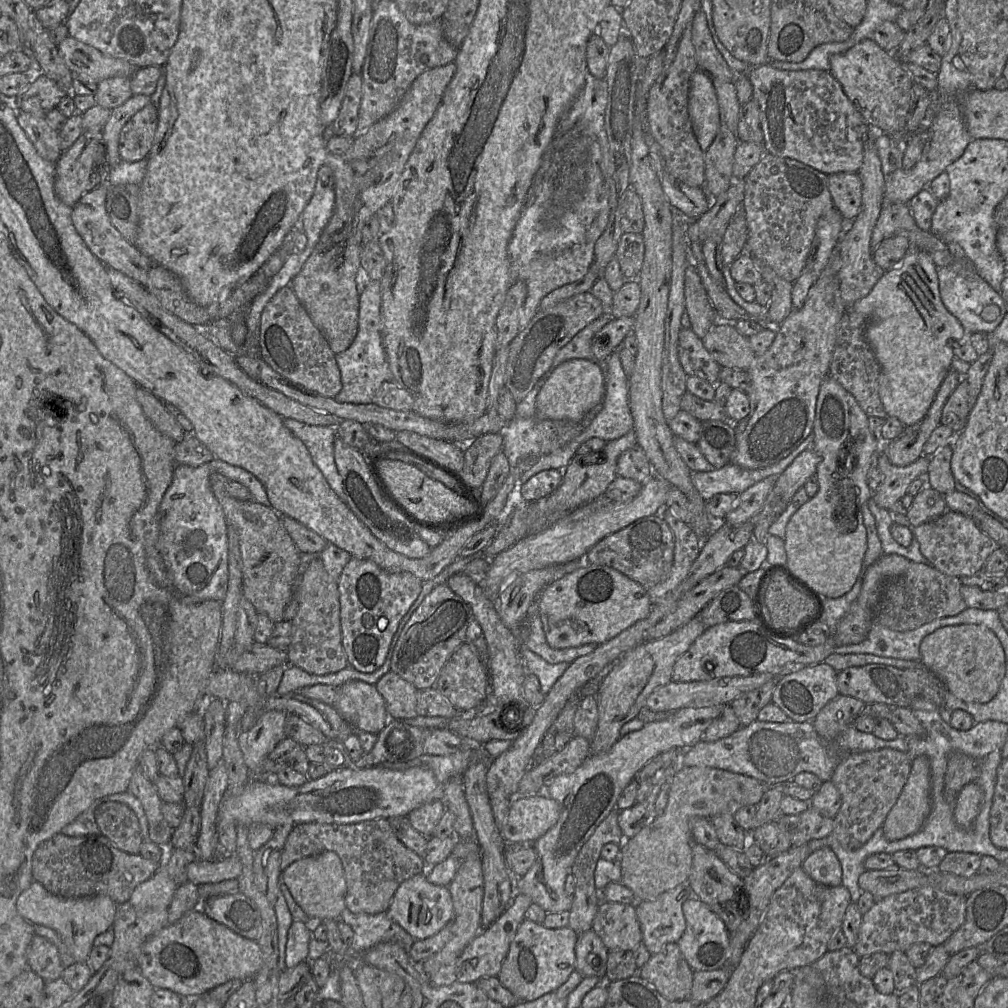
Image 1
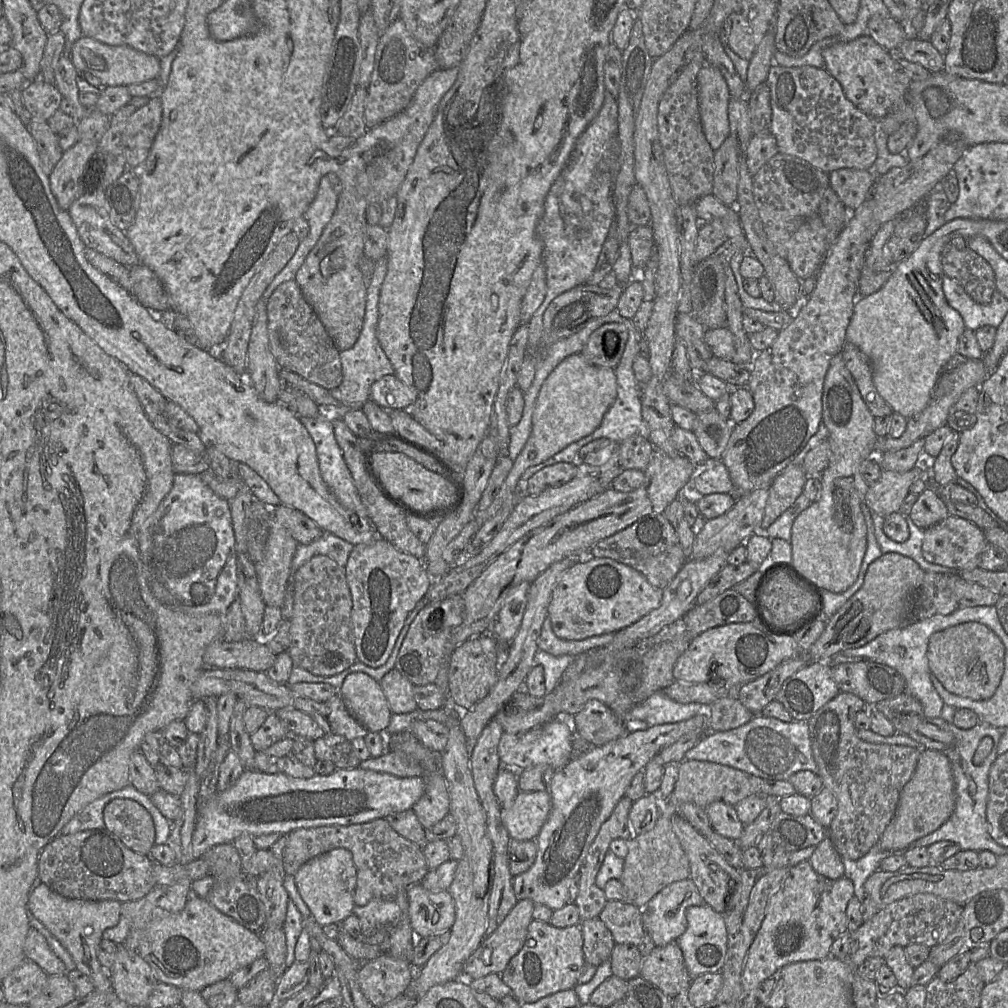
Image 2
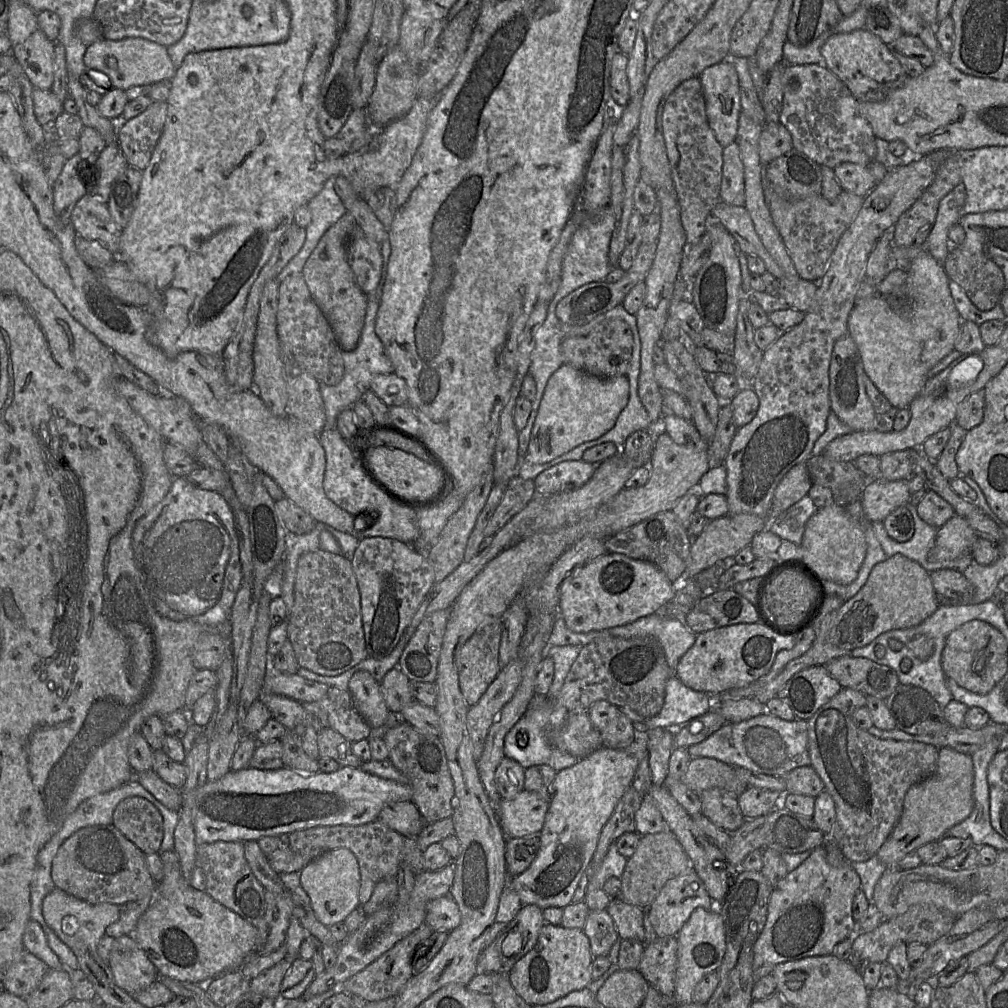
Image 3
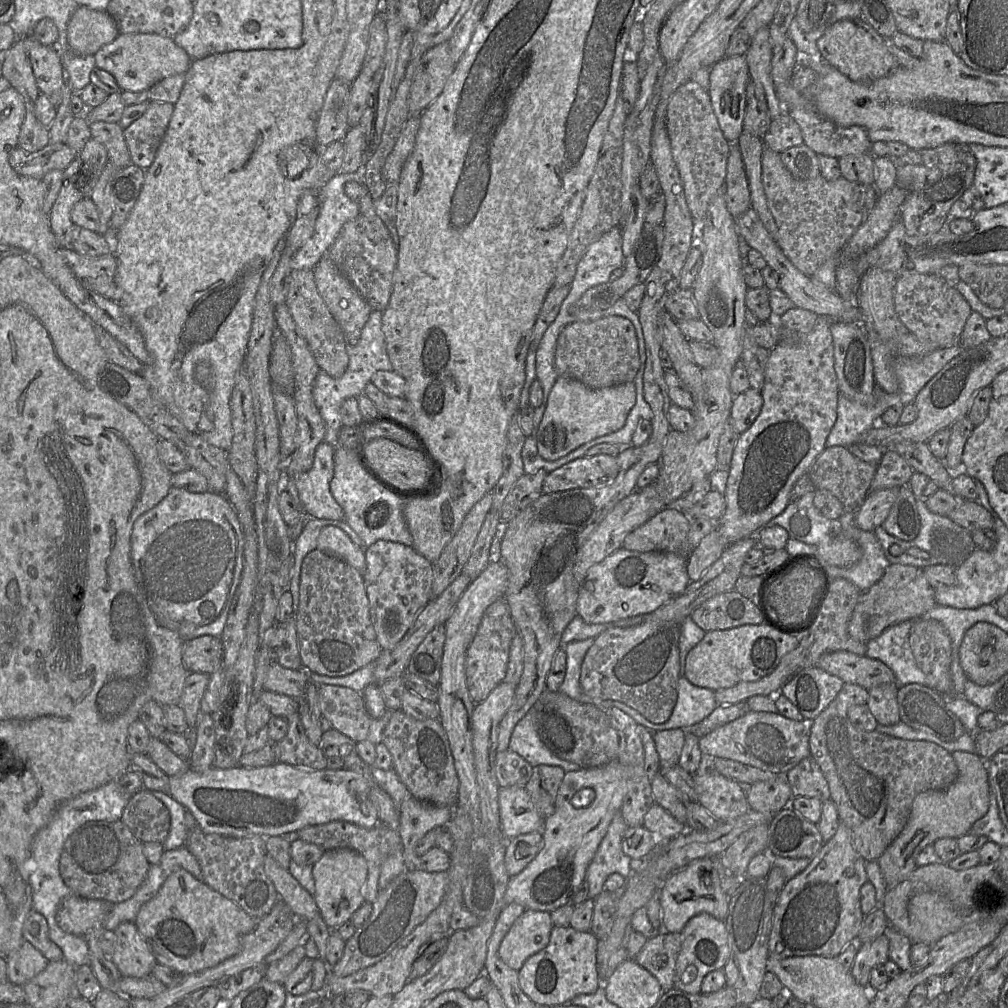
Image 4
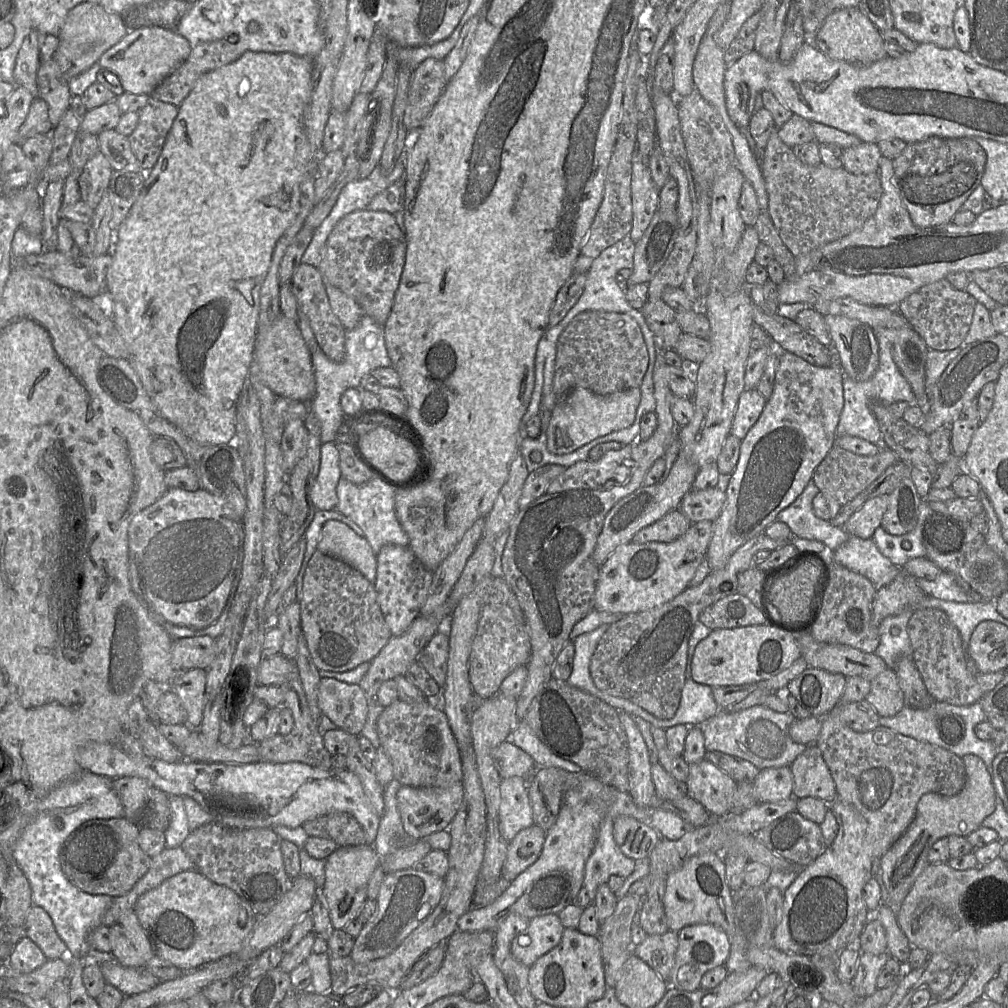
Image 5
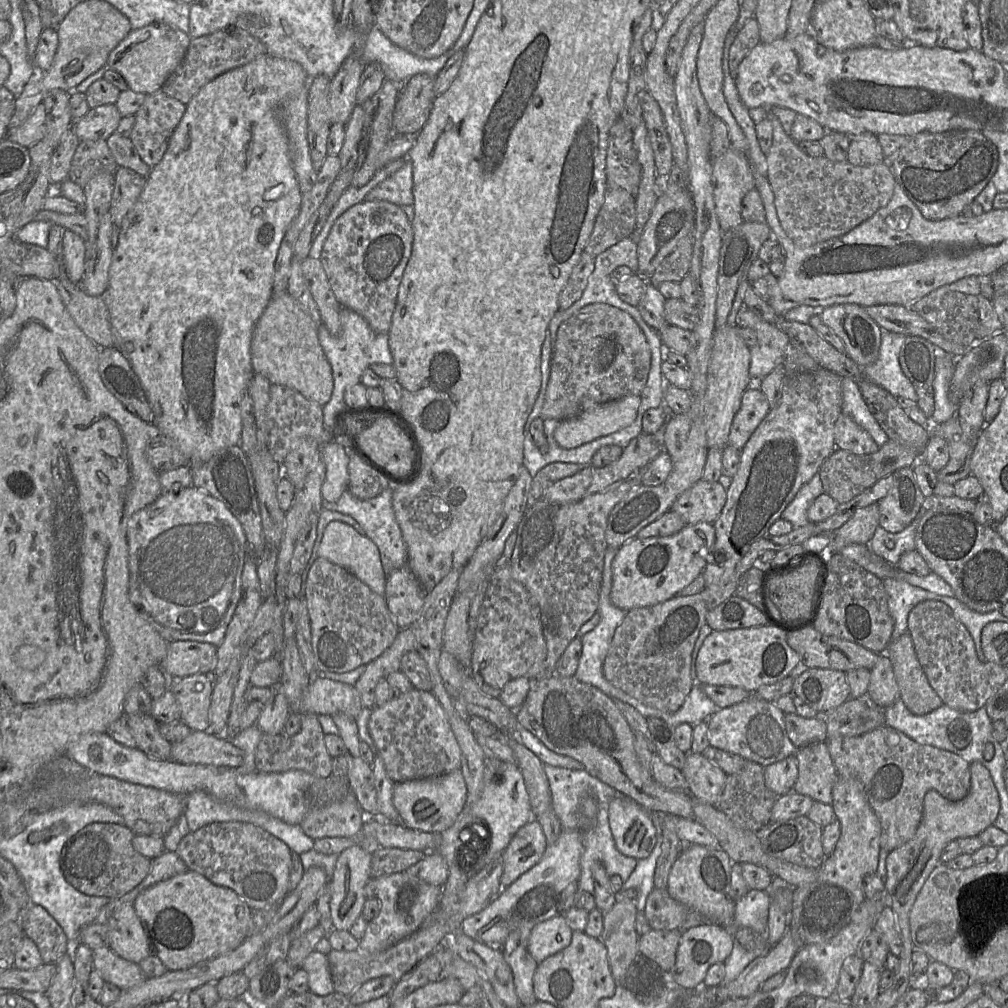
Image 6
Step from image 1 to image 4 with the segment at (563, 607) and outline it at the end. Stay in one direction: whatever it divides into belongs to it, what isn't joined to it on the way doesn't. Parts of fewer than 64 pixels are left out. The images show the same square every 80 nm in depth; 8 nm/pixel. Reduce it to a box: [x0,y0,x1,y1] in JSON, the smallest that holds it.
[577,548,690,624]

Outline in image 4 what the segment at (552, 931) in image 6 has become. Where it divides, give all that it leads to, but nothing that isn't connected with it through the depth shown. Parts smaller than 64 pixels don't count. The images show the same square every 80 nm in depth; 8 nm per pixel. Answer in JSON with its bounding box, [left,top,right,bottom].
[500,910,553,971]

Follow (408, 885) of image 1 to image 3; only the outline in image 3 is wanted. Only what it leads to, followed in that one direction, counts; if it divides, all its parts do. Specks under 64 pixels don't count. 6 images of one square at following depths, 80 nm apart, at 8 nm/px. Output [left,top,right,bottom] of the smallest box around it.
[426,895,461,932]

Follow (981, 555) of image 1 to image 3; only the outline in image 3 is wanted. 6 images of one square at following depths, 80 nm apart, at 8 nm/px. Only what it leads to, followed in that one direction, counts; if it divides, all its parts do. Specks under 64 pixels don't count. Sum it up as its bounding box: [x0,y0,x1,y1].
[928,515,977,561]

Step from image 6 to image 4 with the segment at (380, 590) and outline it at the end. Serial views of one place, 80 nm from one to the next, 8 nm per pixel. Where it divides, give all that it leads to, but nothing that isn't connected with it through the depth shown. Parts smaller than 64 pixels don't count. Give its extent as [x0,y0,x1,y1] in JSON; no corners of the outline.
[317,525,366,573]

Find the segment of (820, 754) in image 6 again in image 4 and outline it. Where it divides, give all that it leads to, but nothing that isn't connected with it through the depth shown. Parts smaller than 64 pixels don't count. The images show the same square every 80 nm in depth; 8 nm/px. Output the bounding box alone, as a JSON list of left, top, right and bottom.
[785,756,830,802]

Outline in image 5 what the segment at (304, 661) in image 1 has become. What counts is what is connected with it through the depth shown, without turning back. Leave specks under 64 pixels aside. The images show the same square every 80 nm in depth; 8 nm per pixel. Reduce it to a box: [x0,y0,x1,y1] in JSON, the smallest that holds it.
[299,550,392,673]

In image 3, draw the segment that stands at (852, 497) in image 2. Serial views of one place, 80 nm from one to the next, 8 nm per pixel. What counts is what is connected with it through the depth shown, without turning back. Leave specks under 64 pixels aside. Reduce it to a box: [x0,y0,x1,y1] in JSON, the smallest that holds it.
[799,334,875,585]

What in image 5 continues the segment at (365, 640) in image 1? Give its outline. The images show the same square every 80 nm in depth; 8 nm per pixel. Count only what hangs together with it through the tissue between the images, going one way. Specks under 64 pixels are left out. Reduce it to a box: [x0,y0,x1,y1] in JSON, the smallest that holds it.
[374,545,434,637]

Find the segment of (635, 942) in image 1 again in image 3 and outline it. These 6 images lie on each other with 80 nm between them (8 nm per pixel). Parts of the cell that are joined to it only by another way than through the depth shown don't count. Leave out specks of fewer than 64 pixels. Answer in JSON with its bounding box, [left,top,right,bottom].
[606,898,647,942]

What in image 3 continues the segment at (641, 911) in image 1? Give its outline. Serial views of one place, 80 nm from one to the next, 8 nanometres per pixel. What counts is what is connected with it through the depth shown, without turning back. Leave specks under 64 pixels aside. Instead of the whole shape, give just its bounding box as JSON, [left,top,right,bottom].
[647,871,717,937]

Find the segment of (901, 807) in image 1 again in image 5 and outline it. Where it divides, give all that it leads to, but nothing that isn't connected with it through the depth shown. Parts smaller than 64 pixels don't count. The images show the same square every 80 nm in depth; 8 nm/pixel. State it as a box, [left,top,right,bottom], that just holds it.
[880,754,996,915]

